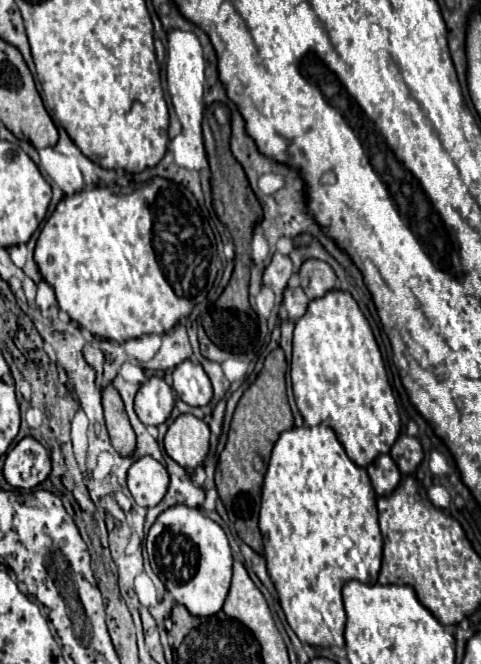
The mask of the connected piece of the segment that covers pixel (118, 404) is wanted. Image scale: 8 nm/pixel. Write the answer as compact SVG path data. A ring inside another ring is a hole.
M114 386L104 388L102 406L104 406L104 416L106 416L106 426L108 426L112 446L120 456L130 456L136 448L136 434L124 412L122 398Z

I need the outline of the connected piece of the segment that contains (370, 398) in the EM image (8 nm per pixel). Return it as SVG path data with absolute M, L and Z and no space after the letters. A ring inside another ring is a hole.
M330 290L326 296L312 300L308 312L296 322L290 378L296 406L304 422L310 428L320 424L330 426L354 464L366 468L372 460L376 460L376 456L390 452L392 444L400 436L398 403L392 386L388 384L387 370L384 368L384 360L370 330L370 324L348 292Z

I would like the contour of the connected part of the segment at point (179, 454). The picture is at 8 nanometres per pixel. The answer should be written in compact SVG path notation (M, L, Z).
M182 414L168 428L164 438L166 454L188 472L200 466L210 450L210 430L204 420L192 414Z

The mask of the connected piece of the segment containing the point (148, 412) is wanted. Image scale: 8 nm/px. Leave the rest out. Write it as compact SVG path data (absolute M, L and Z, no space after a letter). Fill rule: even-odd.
M152 376L136 394L136 414L146 426L160 426L168 420L174 408L174 392L164 378Z

